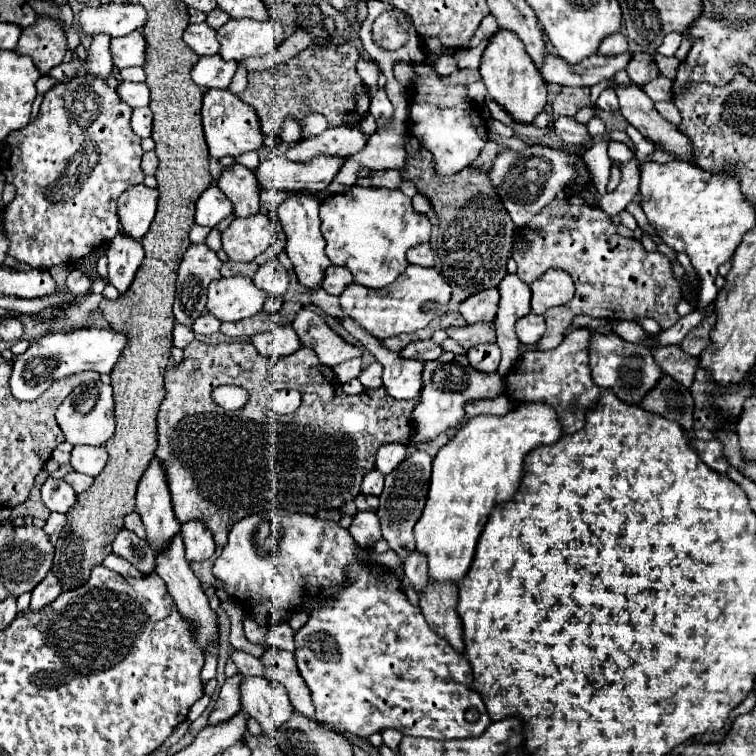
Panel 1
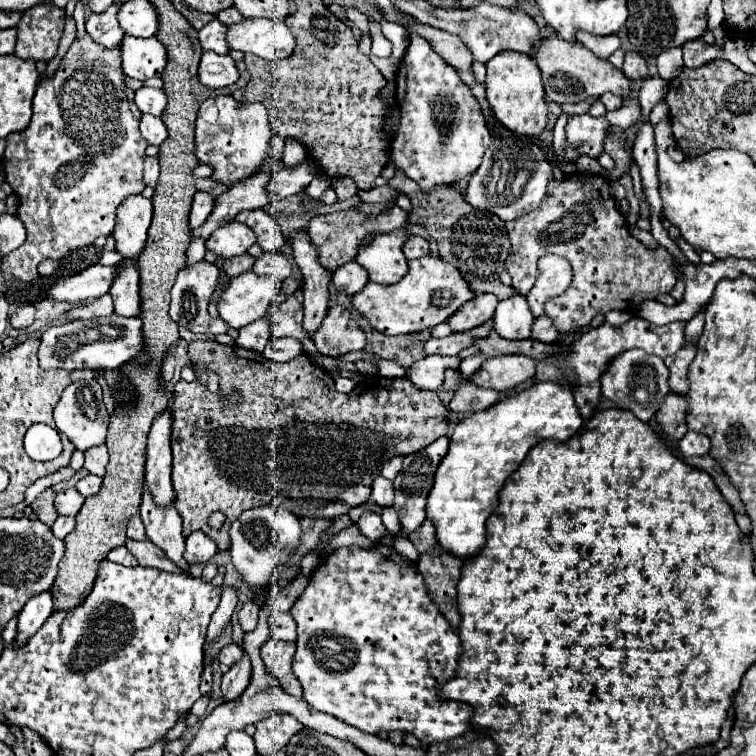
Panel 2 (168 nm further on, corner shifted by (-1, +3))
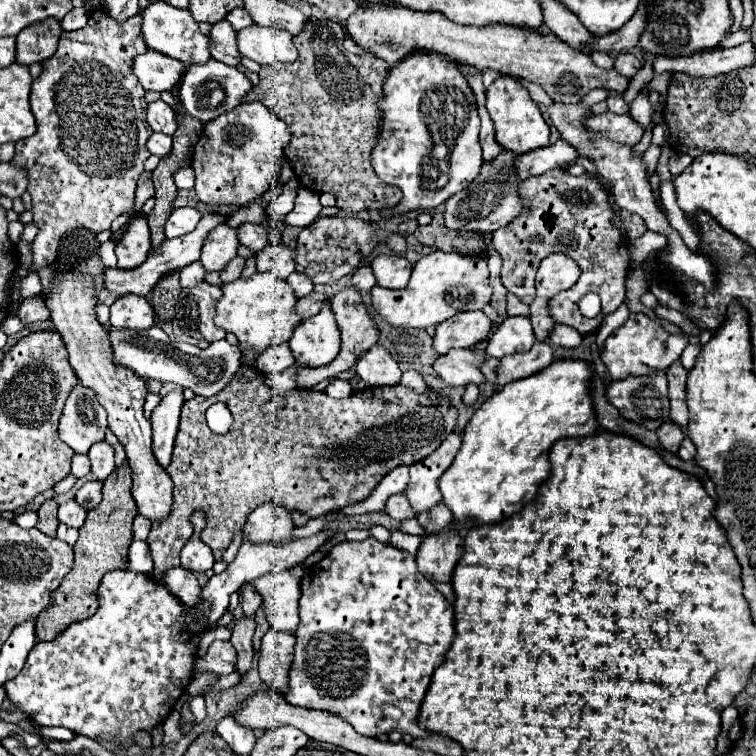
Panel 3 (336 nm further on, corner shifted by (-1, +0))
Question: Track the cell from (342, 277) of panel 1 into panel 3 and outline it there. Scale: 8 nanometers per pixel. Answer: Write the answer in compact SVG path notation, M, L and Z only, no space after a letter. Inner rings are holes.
M361 266L353 272L351 276L351 284L357 292L369 292L373 286L375 286L375 276L371 272L369 266Z

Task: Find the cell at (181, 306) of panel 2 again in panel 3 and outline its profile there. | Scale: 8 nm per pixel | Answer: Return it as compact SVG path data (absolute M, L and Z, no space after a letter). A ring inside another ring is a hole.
M199 282L199 286L195 284L195 288L183 288L181 294L179 294L179 300L175 304L175 316L179 320L179 326L185 334L201 340L205 338L207 342L215 342L215 340L221 340L225 338L225 330L217 328L215 322L213 322L213 316L215 316L215 304L217 300L221 298L221 288L219 286L213 286L209 282Z

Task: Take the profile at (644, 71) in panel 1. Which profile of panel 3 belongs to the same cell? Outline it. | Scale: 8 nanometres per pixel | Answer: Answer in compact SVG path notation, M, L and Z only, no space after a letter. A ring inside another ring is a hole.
M629 52L619 54L619 56L615 58L615 70L621 72L623 76L627 76L627 78L633 78L633 76L641 70L641 66L643 66L641 60L639 60L637 56L629 54Z

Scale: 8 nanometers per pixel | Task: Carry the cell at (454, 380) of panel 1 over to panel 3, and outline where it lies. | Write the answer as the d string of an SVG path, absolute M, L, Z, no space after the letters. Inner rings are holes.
M535 342L535 346L525 354L511 354L511 356L501 358L495 370L497 374L495 392L503 388L507 382L521 380L521 378L527 378L531 374L545 370L551 362L553 362L553 350L547 342L539 342L539 344Z

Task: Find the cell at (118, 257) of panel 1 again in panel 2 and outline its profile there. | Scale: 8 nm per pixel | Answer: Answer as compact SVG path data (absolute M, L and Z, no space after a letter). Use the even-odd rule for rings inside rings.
M123 259L119 263L119 277L115 277L115 285L111 285L109 295L113 297L113 309L117 315L139 317L139 273L133 259Z

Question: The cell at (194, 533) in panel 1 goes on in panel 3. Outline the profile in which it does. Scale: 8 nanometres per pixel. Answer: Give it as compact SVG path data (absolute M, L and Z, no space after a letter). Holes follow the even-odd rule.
M195 534L181 550L181 566L191 572L207 572L213 568L213 564L213 550L207 544L203 544L199 534Z

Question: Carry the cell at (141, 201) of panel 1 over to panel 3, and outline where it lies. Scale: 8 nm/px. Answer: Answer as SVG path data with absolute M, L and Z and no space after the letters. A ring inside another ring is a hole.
M133 214L121 240L117 242L115 254L119 260L119 268L137 268L141 266L151 252L151 238L147 218L143 214Z

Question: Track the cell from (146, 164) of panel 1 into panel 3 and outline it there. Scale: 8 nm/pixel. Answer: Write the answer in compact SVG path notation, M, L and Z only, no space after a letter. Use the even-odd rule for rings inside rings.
M143 172L137 184L137 204L145 204L153 196L153 182L151 182L151 172Z

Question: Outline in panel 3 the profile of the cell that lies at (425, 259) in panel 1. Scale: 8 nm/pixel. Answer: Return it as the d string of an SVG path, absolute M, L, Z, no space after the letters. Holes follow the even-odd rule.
M391 234L389 240L387 240L387 246L389 246L395 254L405 254L405 250L407 250L407 242L405 242L405 238L403 238L401 234Z

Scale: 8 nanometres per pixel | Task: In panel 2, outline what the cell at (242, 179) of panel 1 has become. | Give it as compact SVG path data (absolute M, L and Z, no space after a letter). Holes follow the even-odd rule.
M265 209L243 211L243 213L239 213L237 221L247 225L249 229L253 229L257 243L265 251L281 251L281 247L285 245L285 237L283 237L277 221Z

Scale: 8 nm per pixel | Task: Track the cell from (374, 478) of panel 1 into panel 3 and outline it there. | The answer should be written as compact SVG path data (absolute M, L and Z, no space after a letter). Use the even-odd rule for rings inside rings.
M395 494L395 496L389 496L387 498L387 504L385 504L385 514L389 514L391 518L395 520L405 520L405 518L415 518L407 498L403 494Z

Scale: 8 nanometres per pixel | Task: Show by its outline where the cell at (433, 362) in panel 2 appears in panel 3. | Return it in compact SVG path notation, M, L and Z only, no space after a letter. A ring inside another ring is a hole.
M455 348L433 362L433 374L439 376L447 386L465 386L469 382L481 384L485 382L485 378L479 370L479 364L485 358L487 354L475 354L471 350Z

